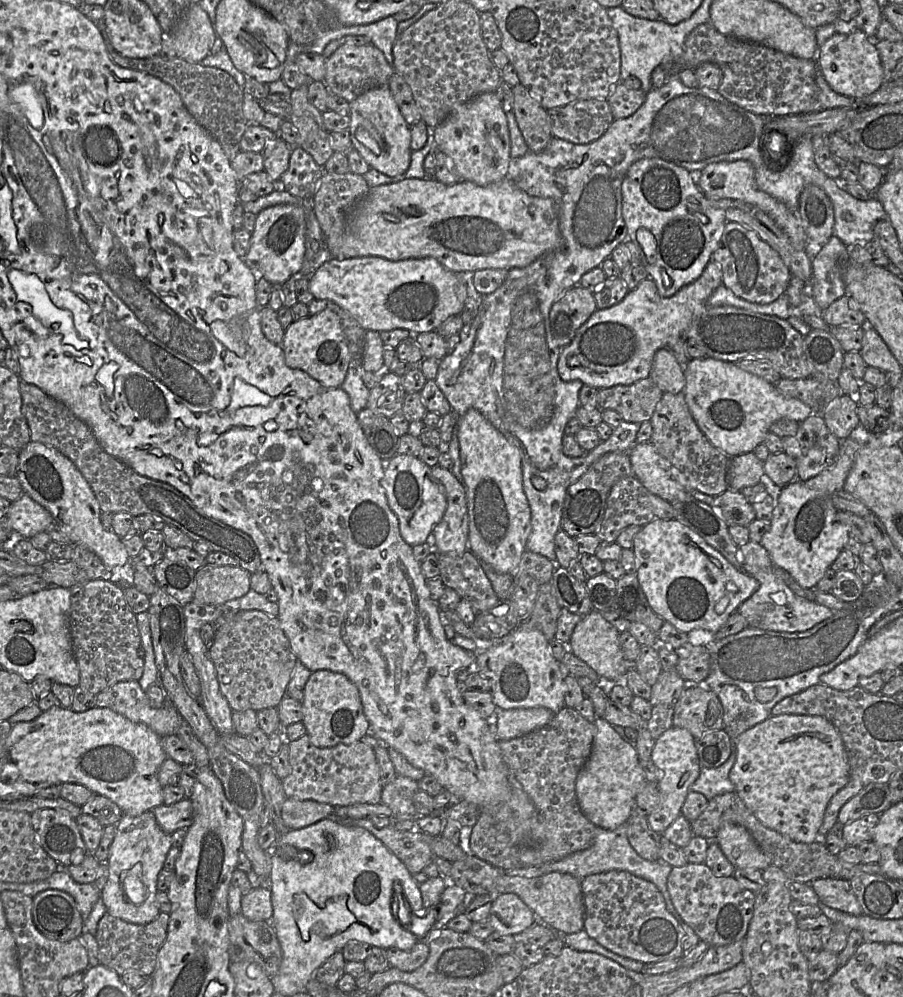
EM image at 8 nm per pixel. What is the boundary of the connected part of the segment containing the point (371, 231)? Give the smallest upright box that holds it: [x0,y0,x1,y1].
[299,175,563,276]

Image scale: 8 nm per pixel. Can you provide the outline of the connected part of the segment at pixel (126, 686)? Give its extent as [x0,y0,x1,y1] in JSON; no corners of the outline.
[95,681,184,737]

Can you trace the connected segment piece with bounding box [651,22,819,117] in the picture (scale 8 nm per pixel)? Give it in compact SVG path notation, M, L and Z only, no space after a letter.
M711 22L696 27L686 38L681 54L652 72L653 89L662 87L682 71L695 70L705 62L717 65L722 71L720 95L747 111L763 117L816 112L818 66L813 59L796 58L757 43L724 36Z

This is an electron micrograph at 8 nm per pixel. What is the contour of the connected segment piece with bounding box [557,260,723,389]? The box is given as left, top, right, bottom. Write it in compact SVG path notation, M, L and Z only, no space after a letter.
M711 260L698 279L682 287L670 297L662 297L650 277L643 280L618 304L606 309L597 309L577 330L571 343L562 348L559 355L557 369L560 378L565 382L579 380L596 389L605 389L616 385L631 385L650 377L657 350L666 348L670 342L685 336L694 313L705 306L711 294L722 284L722 278L723 272L720 265Z

